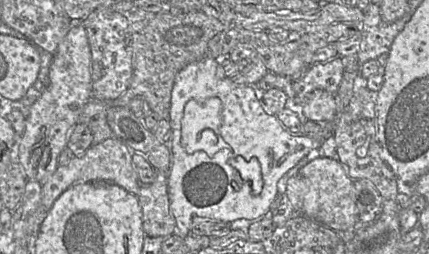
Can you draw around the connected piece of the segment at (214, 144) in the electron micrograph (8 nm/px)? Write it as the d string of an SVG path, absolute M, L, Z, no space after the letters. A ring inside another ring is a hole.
M211 97L200 103L187 102L181 122L181 145L188 154L204 151L208 156L228 146L220 132L222 103Z

